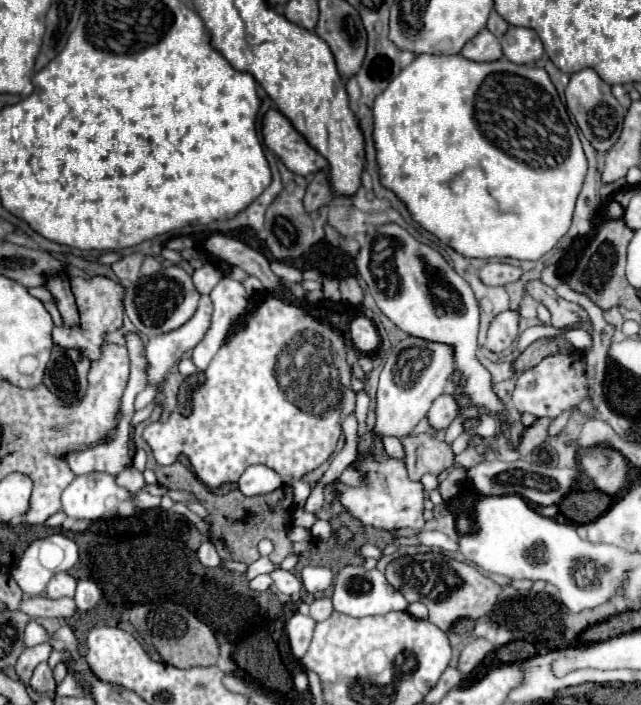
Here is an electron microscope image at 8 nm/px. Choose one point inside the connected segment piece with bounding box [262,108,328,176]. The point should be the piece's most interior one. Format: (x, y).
(298, 156)

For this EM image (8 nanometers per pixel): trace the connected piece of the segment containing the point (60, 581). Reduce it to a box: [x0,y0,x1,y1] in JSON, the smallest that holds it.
[46,572,76,598]

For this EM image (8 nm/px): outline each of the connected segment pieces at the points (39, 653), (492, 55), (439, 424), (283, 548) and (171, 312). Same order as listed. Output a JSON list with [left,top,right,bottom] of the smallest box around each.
[[16,644,52,682],[460,28,502,62],[428,392,456,430],[154,462,292,564],[124,264,200,338]]

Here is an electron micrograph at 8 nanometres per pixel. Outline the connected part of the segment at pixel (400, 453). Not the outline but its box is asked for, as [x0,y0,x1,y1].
[384,438,404,460]

